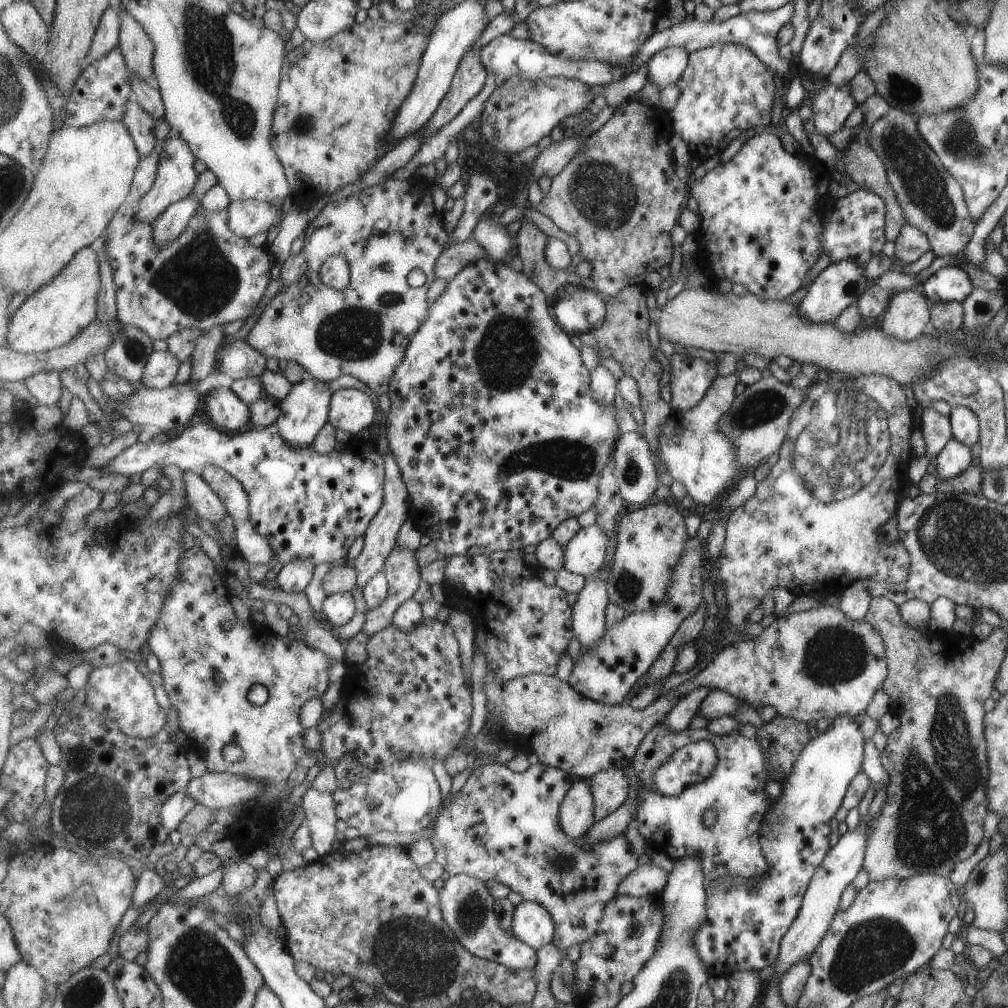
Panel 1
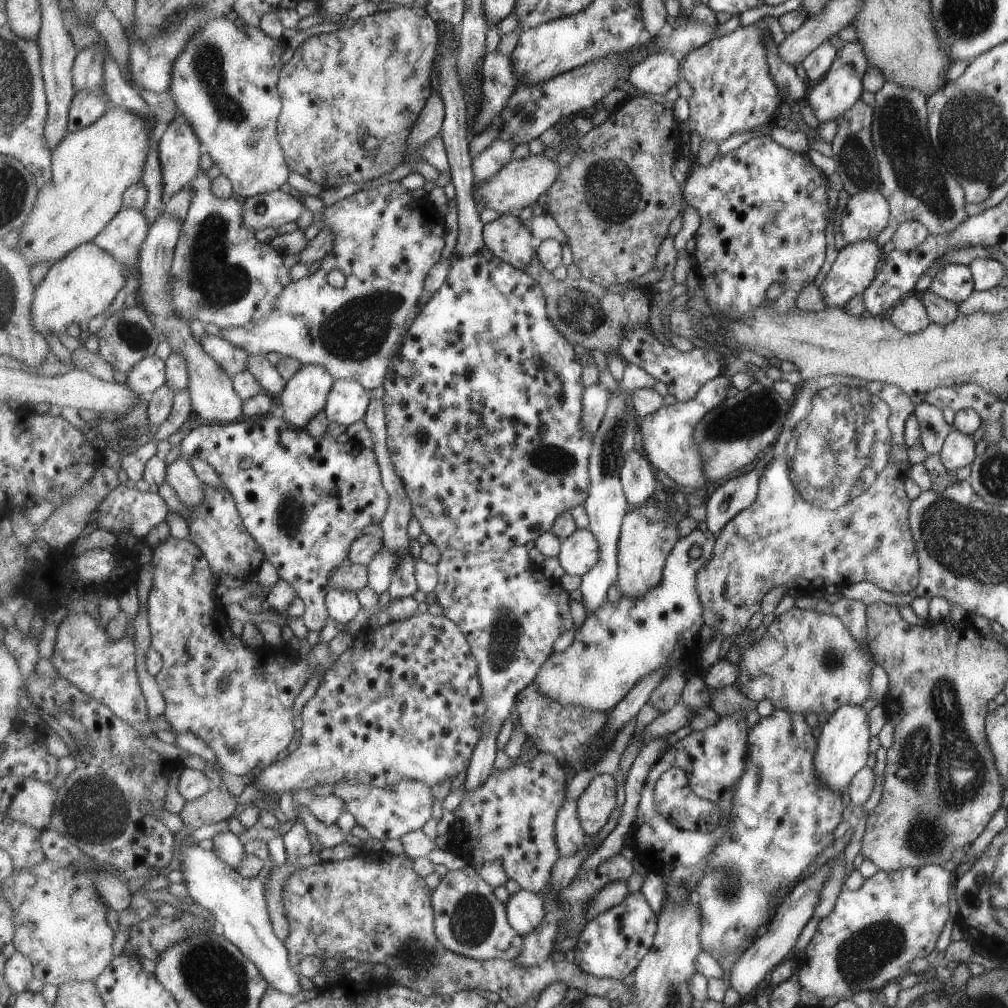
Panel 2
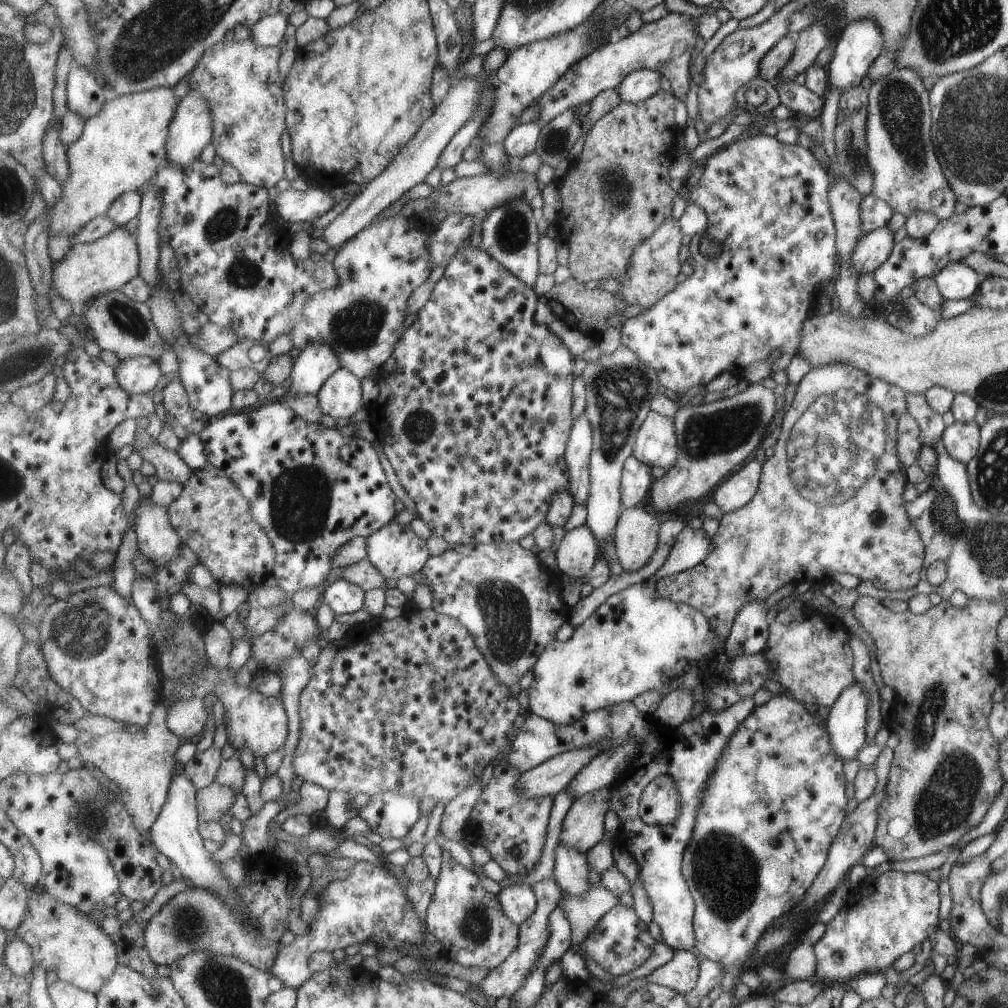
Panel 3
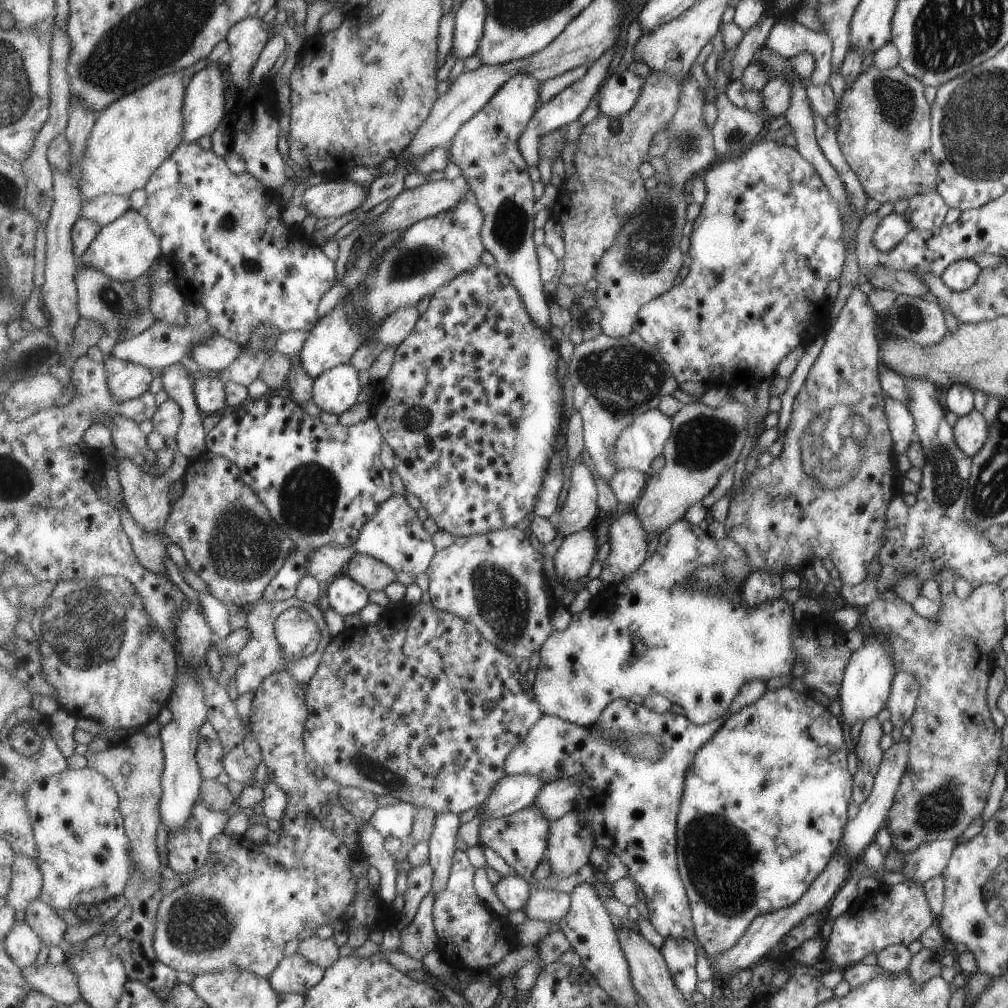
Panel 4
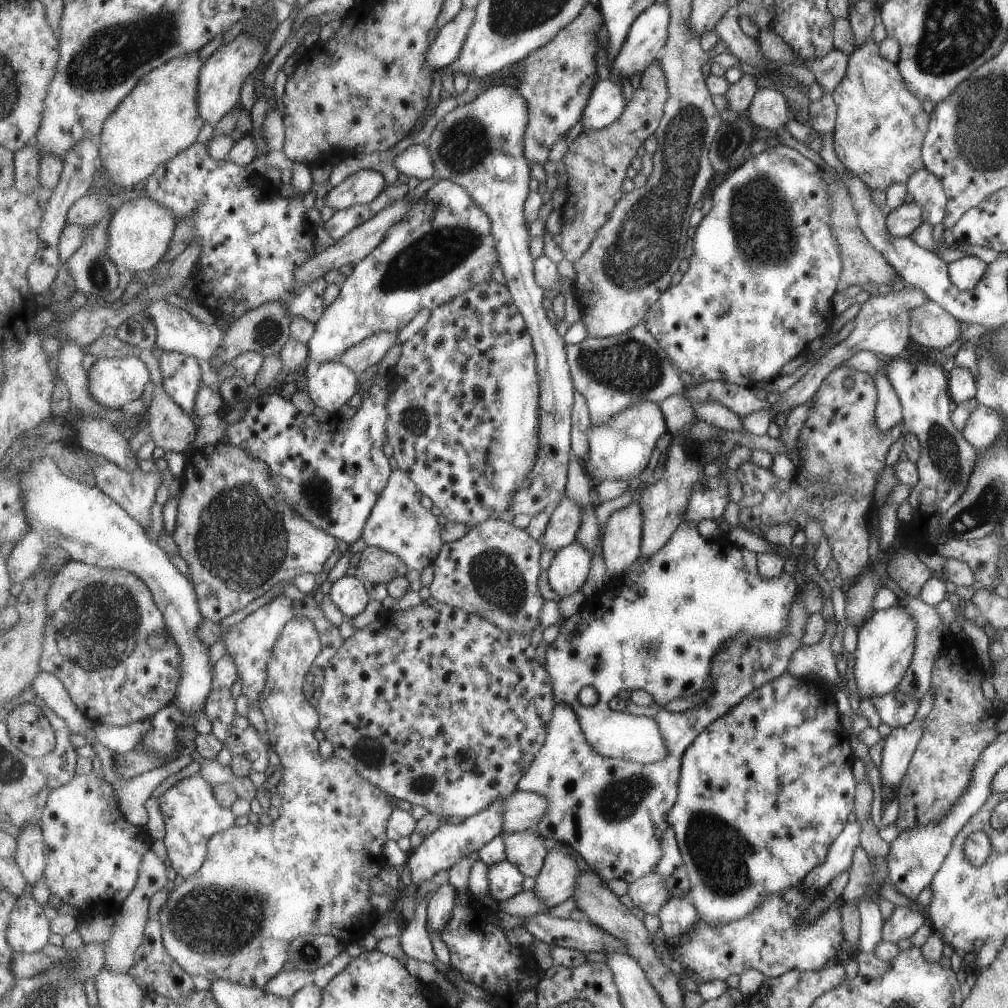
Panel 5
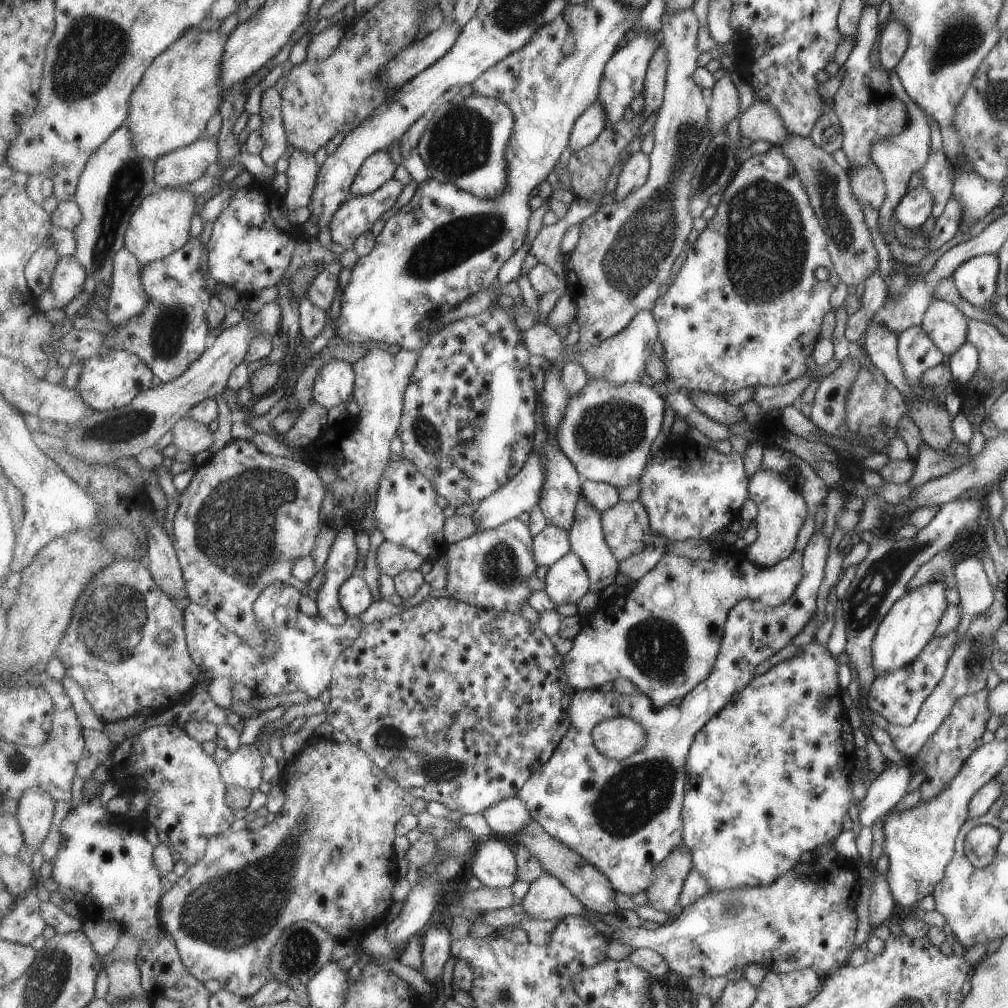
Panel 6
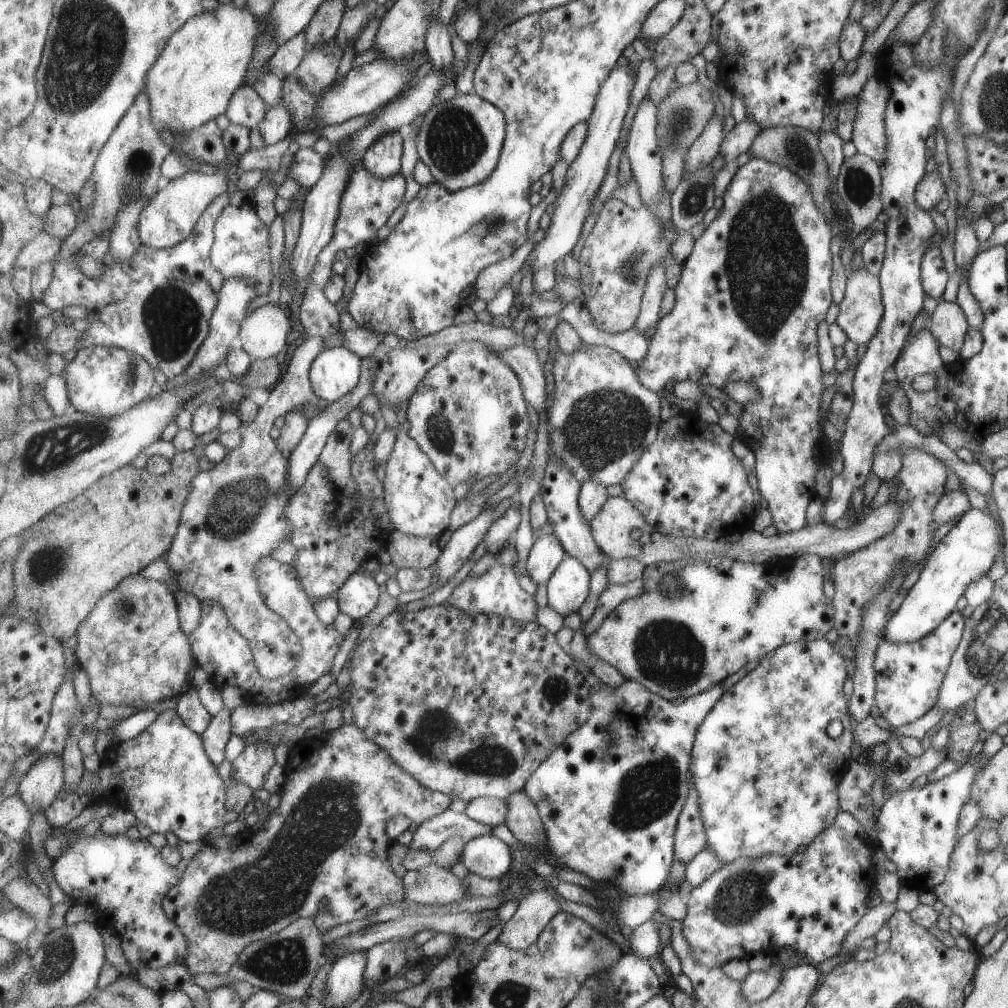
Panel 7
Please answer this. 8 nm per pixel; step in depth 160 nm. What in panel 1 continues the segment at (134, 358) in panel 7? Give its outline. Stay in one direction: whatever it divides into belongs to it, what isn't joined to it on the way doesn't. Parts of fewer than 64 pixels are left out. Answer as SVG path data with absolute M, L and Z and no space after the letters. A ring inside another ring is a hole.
M155 351L144 368L143 386L164 389L174 384L180 369L180 360L171 351Z

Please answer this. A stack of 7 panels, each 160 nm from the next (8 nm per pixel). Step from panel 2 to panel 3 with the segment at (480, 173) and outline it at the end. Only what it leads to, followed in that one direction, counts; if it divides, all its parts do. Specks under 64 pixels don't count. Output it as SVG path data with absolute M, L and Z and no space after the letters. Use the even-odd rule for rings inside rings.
M532 120L527 124L515 126L509 136L505 138L505 142L503 142L507 155L518 161L523 156L536 152L536 145L543 128L544 126L539 120Z

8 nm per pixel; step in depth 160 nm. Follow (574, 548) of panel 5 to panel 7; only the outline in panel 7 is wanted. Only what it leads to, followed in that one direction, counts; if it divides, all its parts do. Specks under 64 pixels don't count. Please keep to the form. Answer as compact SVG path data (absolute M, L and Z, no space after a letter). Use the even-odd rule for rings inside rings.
M567 556L547 584L548 604L568 617L579 613L592 589L592 572L581 559Z

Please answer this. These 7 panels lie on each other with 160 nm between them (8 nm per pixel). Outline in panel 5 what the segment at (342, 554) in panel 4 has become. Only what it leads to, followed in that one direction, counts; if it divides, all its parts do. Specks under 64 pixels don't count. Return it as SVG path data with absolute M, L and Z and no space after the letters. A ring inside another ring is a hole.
M216 442L193 450L185 464L173 539L179 554L187 562L205 617L219 622L267 594L277 582L293 580L301 573L317 574L323 570L323 564L337 548L336 538L305 519L286 501L267 463L241 447Z

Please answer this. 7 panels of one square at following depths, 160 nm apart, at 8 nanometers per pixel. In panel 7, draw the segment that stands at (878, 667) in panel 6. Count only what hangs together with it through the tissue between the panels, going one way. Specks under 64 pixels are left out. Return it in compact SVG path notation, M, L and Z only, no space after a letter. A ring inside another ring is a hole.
M970 506L930 552L917 580L904 594L899 608L885 626L883 637L894 643L910 643L941 625L955 608L959 596L964 594L967 584L986 574L1002 550L1003 540L1000 522L988 510Z

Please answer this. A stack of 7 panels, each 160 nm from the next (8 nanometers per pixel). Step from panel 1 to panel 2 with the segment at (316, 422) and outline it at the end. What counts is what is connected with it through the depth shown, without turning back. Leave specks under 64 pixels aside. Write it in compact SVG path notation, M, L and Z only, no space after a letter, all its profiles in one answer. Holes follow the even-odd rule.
M322 364L303 365L280 394L283 417L292 426L306 426L324 410L336 378Z

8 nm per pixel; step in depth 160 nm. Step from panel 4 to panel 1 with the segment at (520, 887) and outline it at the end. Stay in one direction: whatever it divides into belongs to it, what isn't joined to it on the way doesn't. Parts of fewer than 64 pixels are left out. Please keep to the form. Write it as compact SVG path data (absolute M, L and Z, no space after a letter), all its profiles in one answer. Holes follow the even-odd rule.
M523 900L516 906L512 932L525 944L539 950L554 940L554 918L543 904Z

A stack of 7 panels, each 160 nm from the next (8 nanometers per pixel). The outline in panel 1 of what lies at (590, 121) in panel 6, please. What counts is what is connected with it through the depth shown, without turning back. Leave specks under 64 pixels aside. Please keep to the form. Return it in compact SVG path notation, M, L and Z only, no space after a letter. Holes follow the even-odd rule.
M665 47L648 62L647 80L659 88L671 86L681 80L690 61L690 53L682 47Z

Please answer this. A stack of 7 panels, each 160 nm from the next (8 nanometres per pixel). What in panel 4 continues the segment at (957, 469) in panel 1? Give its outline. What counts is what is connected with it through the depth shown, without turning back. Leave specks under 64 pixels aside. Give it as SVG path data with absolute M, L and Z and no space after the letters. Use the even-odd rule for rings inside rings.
M975 409L961 415L952 427L957 446L969 456L973 456L983 446L987 438L987 422Z

